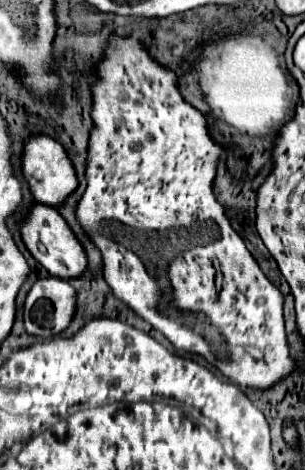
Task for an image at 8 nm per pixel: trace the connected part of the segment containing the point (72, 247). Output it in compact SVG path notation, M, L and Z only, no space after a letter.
M33 202L27 216L19 222L19 232L21 232L21 238L27 246L27 250L31 252L31 256L43 268L47 268L47 272L51 276L69 280L69 278L77 278L77 276L83 274L83 270L87 266L85 252L83 252L81 244L77 242L75 234L71 232L71 228L67 226L67 222L61 218L61 214L55 208L45 206L41 202Z

